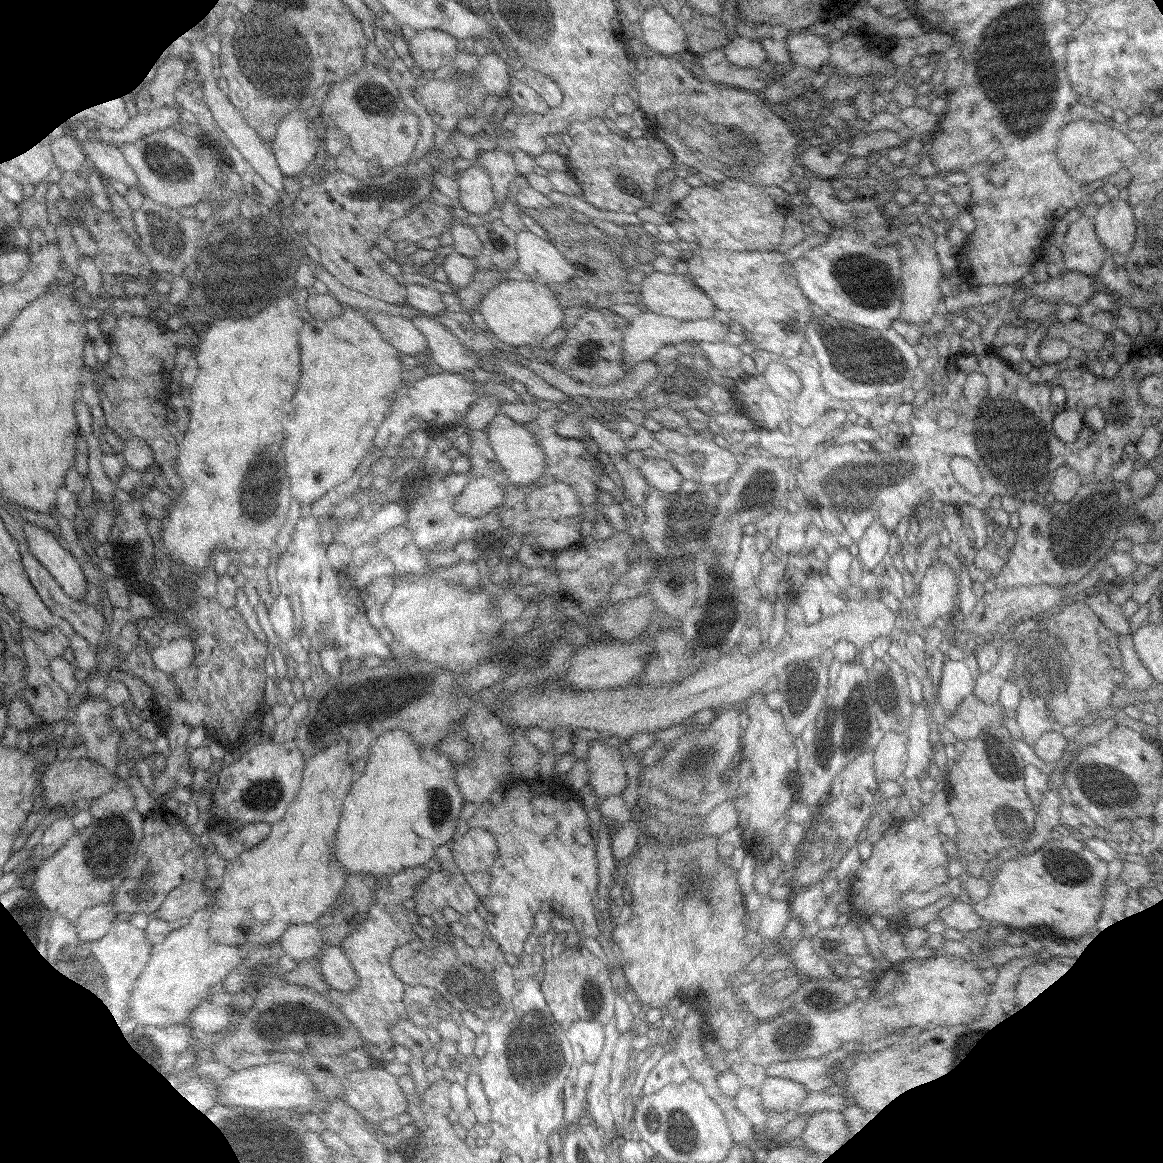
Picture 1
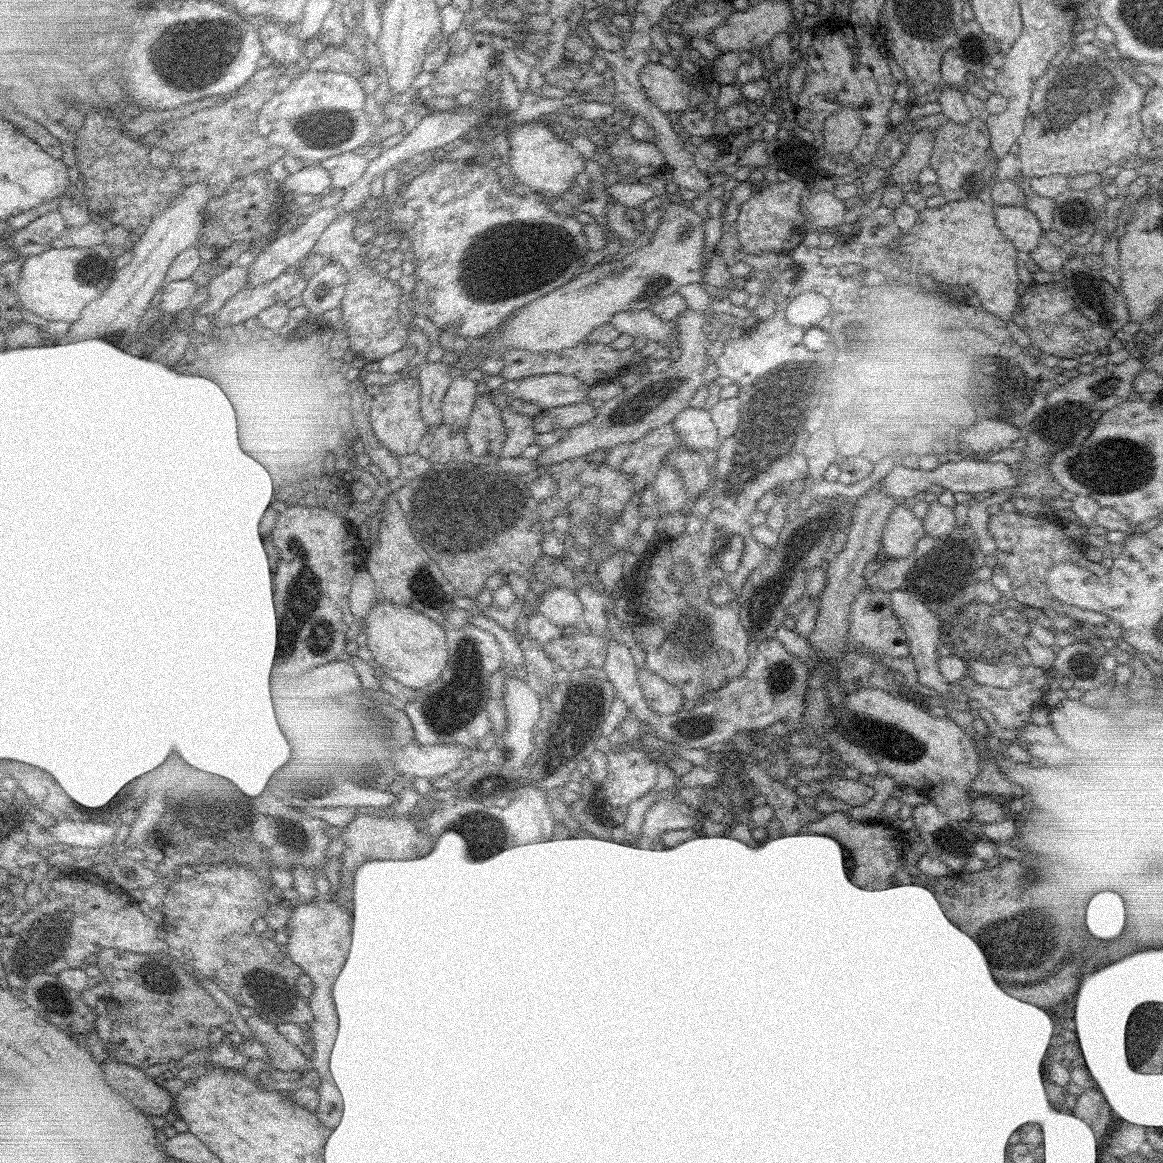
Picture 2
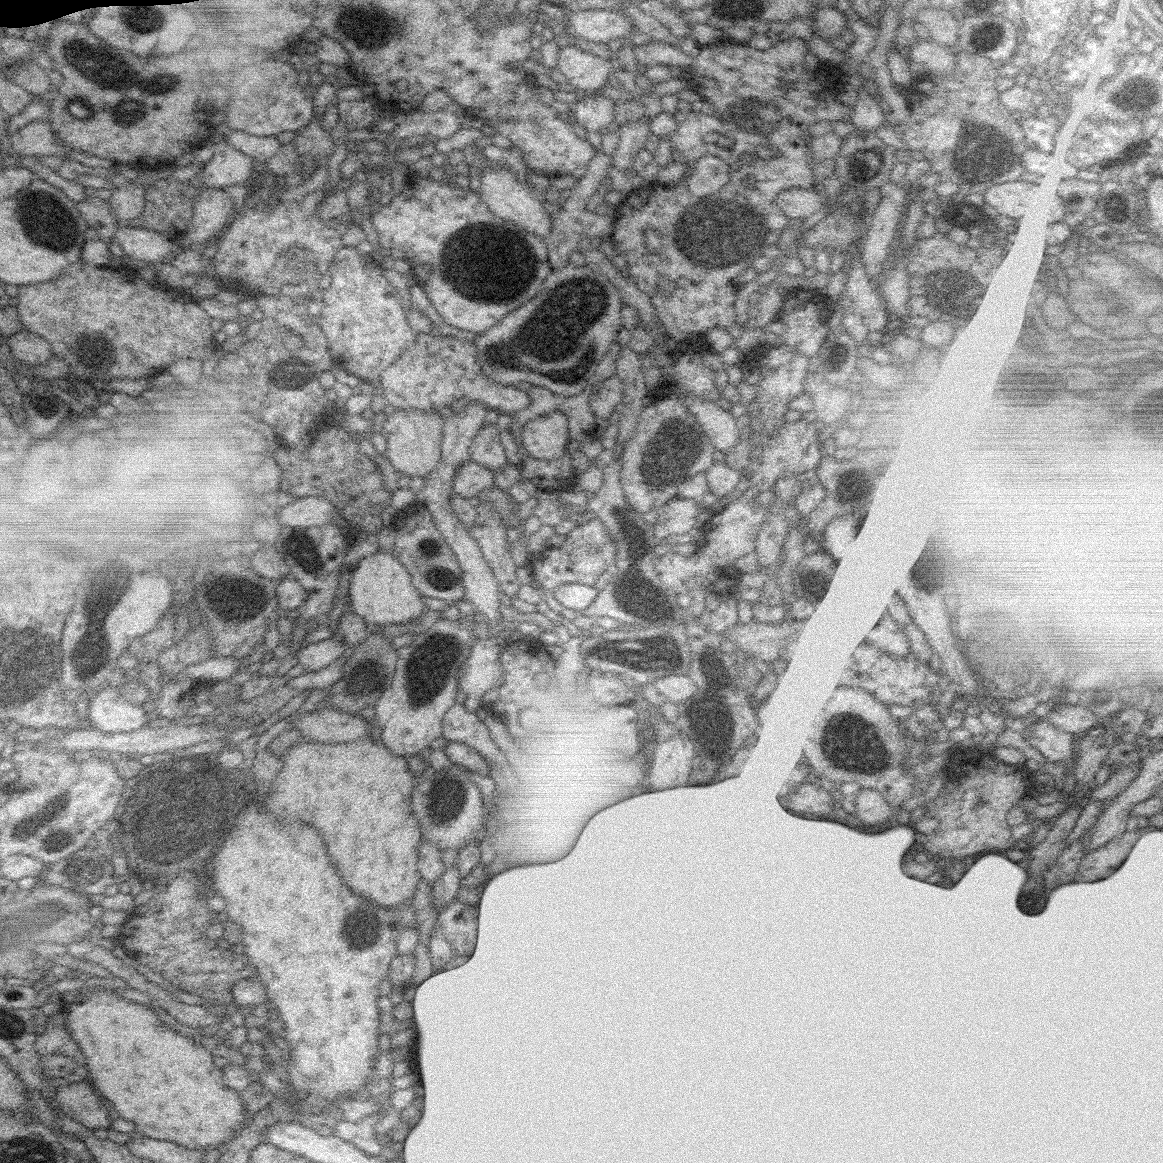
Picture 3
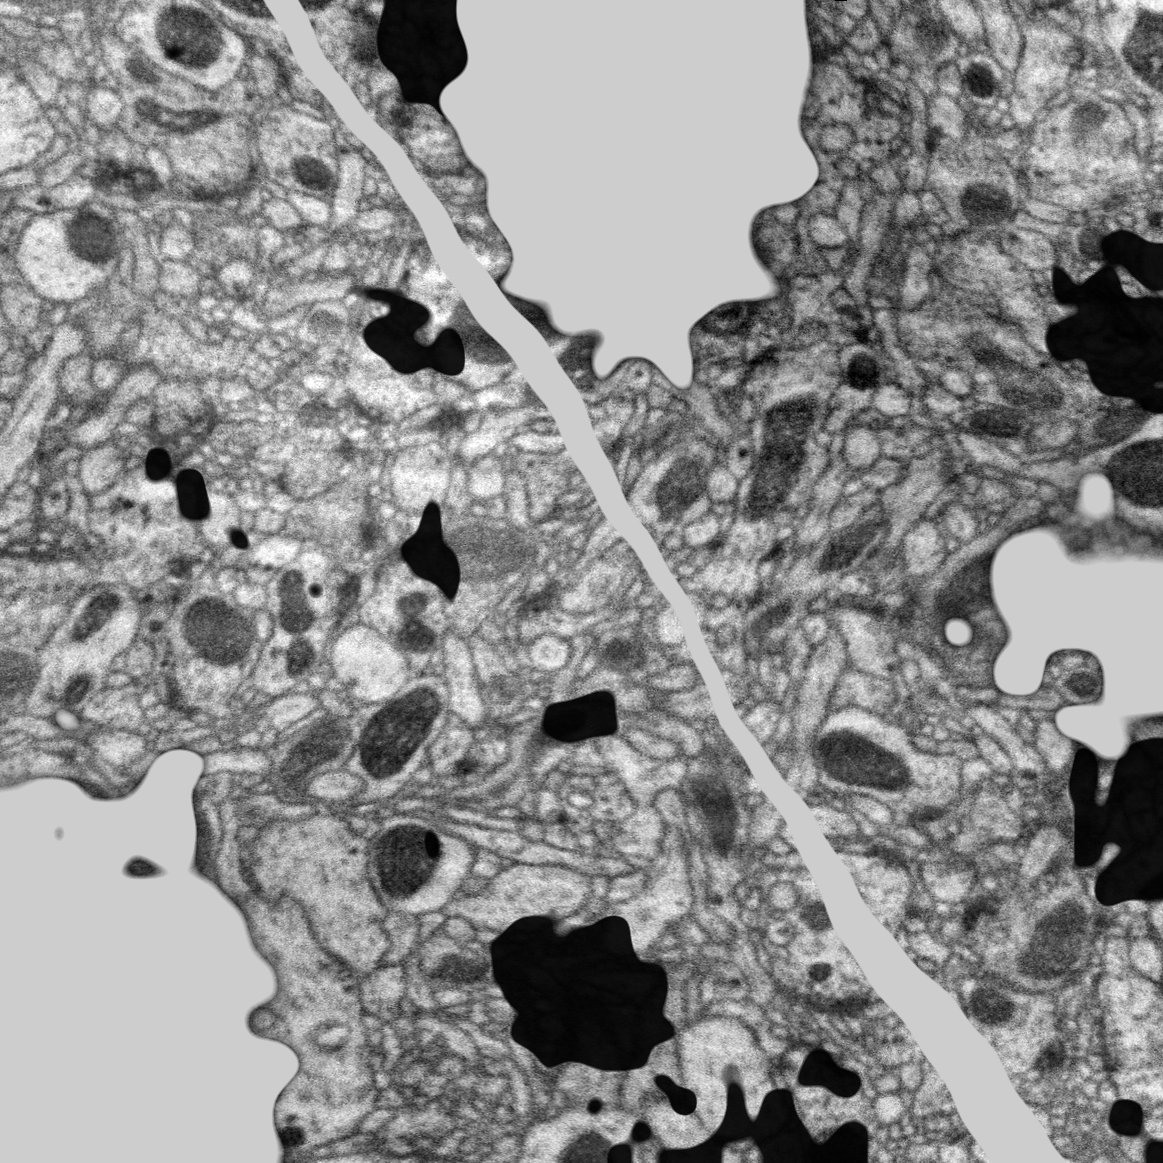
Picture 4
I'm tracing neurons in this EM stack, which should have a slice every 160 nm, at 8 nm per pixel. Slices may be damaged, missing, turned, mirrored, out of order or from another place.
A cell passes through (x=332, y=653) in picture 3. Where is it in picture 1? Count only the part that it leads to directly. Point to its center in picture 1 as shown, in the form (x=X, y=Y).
(x=424, y=299)

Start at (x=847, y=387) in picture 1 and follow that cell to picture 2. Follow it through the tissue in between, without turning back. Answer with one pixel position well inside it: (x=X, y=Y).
(x=561, y=319)

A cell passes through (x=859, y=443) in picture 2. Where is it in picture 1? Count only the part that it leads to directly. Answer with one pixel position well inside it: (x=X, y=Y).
(x=937, y=596)

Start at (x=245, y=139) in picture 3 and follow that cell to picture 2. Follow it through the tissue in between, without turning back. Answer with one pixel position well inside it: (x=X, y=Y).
(x=349, y=169)

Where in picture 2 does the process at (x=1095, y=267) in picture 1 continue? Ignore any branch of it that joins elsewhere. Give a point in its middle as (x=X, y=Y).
(x=664, y=86)

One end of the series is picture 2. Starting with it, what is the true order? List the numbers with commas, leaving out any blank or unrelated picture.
2, 4, 3, 1

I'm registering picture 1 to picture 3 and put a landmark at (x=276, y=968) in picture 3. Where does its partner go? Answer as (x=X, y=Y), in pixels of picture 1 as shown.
(x=178, y=469)

